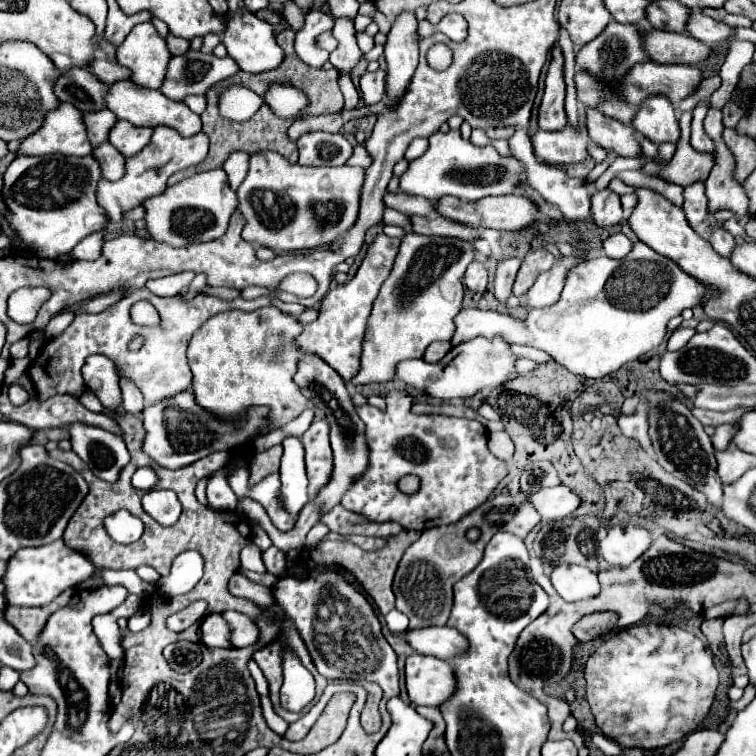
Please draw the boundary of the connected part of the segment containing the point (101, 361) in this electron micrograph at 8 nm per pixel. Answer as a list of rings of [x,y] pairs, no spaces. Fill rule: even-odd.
[[[89,356],[83,366],[85,386],[101,400],[105,410],[121,408],[121,388],[115,364],[107,356]]]

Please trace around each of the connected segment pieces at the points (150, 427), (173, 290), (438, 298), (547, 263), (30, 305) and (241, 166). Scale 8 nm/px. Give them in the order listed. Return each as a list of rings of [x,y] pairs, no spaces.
[[[187,390],[183,394],[177,394],[175,398],[167,398],[167,402],[159,402],[143,410],[143,424],[147,430],[143,450],[159,466],[179,470],[209,456],[215,450],[231,452],[235,448],[235,442],[239,442],[239,438],[247,438],[247,434],[251,434],[255,426],[263,426],[263,414],[267,414],[267,410],[251,410],[251,422],[247,422],[243,434],[235,434],[231,426],[223,426],[223,422],[211,418],[207,410],[197,406],[195,398],[191,398],[191,390]]]
[[[179,272],[173,276],[146,282],[145,286],[157,296],[175,296],[175,294],[181,294],[183,290],[187,290],[187,286],[191,284],[193,278],[195,278],[195,274],[191,274],[191,272]]]
[[[405,234],[393,270],[373,302],[363,338],[361,370],[351,380],[354,386],[367,382],[389,382],[395,378],[395,368],[401,360],[423,358],[425,348],[431,342],[453,338],[453,318],[459,314],[463,304],[461,276],[471,260],[473,250],[469,242]]]
[[[543,248],[529,252],[517,272],[517,280],[513,284],[513,296],[523,296],[533,286],[537,276],[541,272],[547,272],[553,266],[553,262],[555,262],[553,254]]]
[[[21,288],[11,294],[7,314],[19,324],[33,322],[35,314],[39,312],[39,306],[47,300],[47,294],[49,290],[43,288]]]
[[[243,152],[231,154],[231,158],[227,158],[227,162],[223,164],[223,170],[227,172],[227,178],[229,178],[231,188],[237,190],[239,184],[247,176],[247,170],[249,170],[249,154],[243,154]]]

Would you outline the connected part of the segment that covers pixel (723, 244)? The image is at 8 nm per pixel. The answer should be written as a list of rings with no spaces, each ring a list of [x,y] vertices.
[[[717,222],[717,226],[715,226],[709,242],[713,244],[713,248],[715,248],[719,254],[723,254],[723,256],[727,256],[727,258],[731,256],[731,250],[733,250],[733,246],[735,246],[735,238],[733,238],[731,232],[727,232],[727,230],[723,228],[723,222]]]

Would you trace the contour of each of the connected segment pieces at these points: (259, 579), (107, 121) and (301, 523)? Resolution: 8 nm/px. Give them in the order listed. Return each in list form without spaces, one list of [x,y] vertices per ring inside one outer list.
[[[239,570],[239,572],[243,572],[247,578],[251,578],[251,580],[255,580],[255,582],[262,584],[268,588],[274,588],[278,582],[278,578],[269,574],[268,572],[263,574],[255,574],[255,572],[247,572],[247,570]]]
[[[101,110],[101,112],[87,112],[85,114],[85,122],[87,122],[87,136],[89,142],[93,144],[93,148],[101,146],[103,142],[107,142],[111,128],[117,122],[117,116],[111,110]]]
[[[309,354],[309,356],[303,356],[299,360],[299,368],[297,368],[297,374],[295,374],[295,384],[299,384],[303,394],[309,400],[313,400],[313,404],[317,408],[321,408],[325,412],[325,418],[327,418],[327,422],[331,426],[331,450],[333,450],[333,472],[331,472],[331,478],[317,492],[317,496],[311,498],[303,506],[295,526],[289,532],[277,532],[277,528],[271,524],[271,520],[264,508],[251,498],[239,498],[236,509],[239,514],[243,514],[249,520],[258,520],[261,528],[271,538],[273,546],[286,550],[303,546],[307,532],[321,520],[323,514],[327,514],[333,506],[337,506],[341,502],[341,498],[349,490],[349,486],[359,476],[363,476],[363,472],[369,468],[369,446],[367,446],[367,440],[365,440],[365,424],[357,416],[357,410],[355,410],[355,406],[351,402],[351,396],[347,394],[343,378],[339,378],[339,374],[331,366],[327,366],[327,362],[323,362],[317,354]]]

